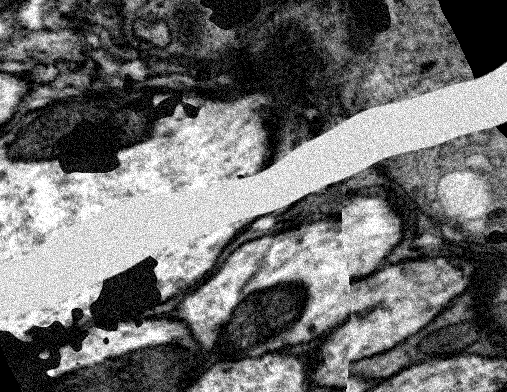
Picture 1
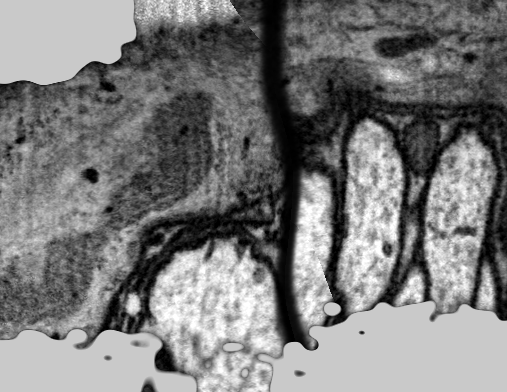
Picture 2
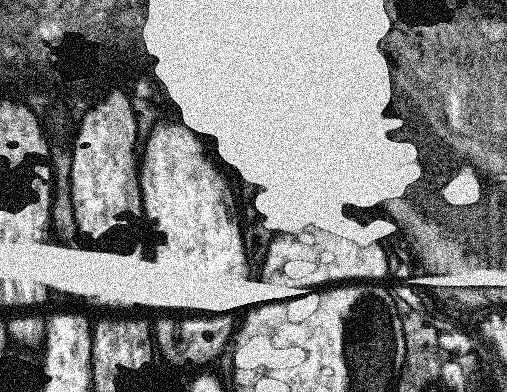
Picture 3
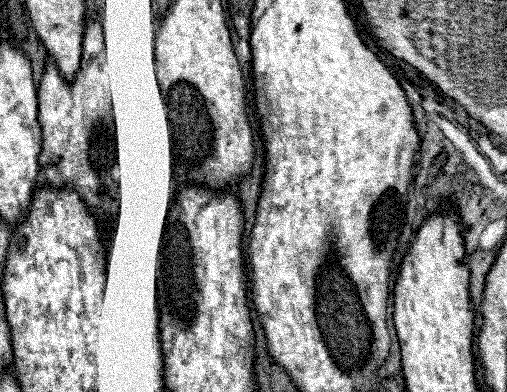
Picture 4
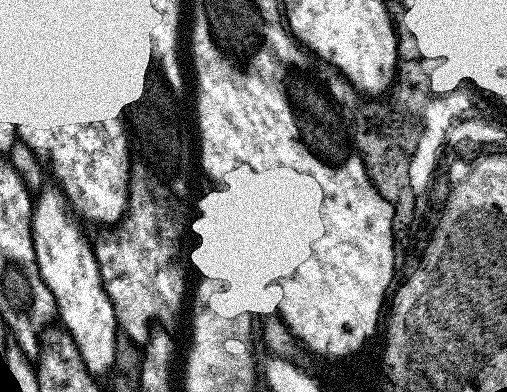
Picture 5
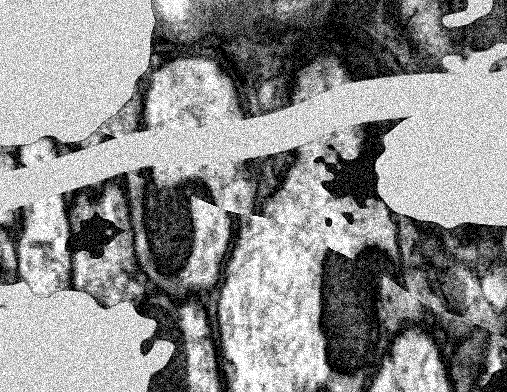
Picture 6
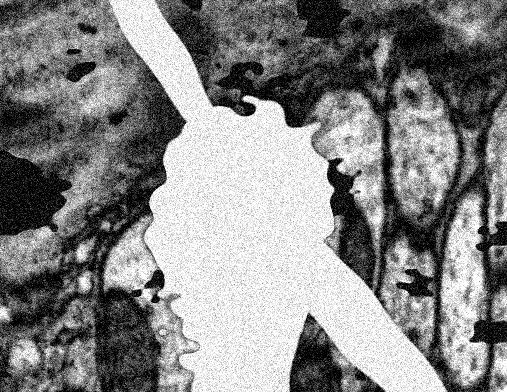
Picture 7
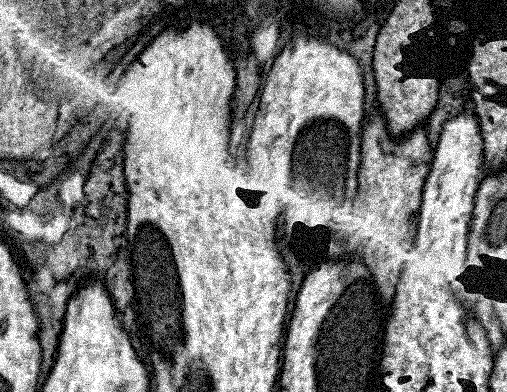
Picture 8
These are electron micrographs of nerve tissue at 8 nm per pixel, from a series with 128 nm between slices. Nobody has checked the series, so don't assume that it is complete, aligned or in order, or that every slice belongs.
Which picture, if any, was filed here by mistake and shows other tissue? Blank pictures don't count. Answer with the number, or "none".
none

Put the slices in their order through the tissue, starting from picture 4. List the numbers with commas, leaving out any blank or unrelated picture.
4, 5, 8, 6, 1, 7, 3, 2

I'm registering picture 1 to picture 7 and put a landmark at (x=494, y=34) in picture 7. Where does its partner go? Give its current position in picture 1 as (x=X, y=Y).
(x=502, y=337)

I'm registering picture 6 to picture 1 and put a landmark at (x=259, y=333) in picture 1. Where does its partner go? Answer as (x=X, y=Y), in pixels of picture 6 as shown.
(x=156, y=257)

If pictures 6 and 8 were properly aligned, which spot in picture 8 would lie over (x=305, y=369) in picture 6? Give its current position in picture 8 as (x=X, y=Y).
(x=204, y=380)

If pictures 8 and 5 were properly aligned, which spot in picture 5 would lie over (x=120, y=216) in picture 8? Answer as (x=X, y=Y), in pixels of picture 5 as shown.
(x=364, y=143)

